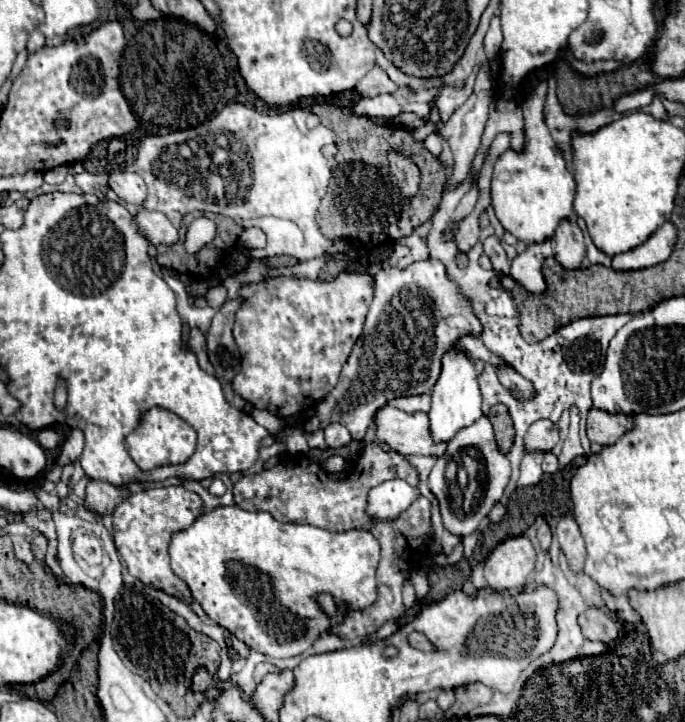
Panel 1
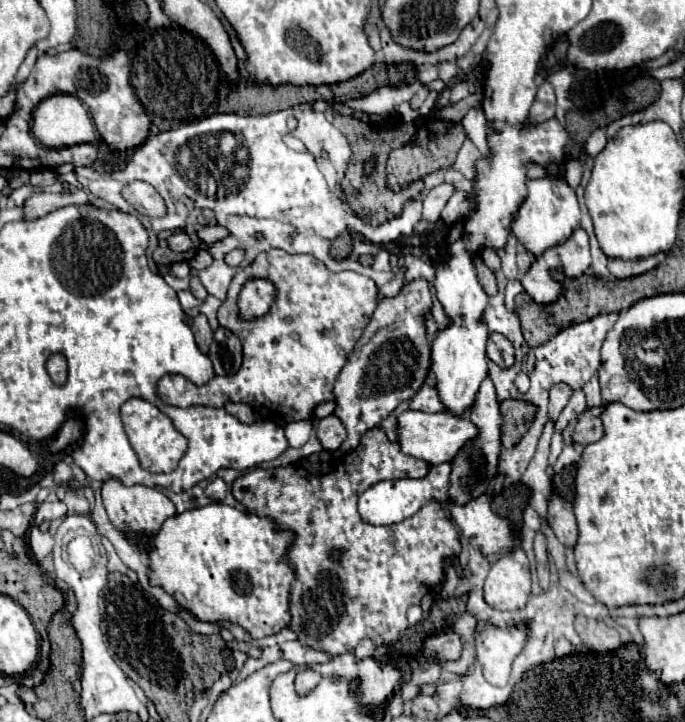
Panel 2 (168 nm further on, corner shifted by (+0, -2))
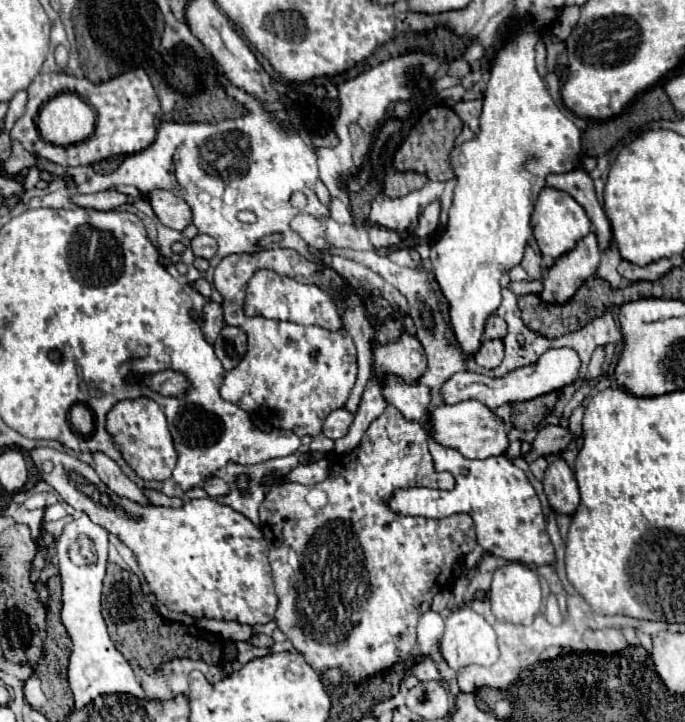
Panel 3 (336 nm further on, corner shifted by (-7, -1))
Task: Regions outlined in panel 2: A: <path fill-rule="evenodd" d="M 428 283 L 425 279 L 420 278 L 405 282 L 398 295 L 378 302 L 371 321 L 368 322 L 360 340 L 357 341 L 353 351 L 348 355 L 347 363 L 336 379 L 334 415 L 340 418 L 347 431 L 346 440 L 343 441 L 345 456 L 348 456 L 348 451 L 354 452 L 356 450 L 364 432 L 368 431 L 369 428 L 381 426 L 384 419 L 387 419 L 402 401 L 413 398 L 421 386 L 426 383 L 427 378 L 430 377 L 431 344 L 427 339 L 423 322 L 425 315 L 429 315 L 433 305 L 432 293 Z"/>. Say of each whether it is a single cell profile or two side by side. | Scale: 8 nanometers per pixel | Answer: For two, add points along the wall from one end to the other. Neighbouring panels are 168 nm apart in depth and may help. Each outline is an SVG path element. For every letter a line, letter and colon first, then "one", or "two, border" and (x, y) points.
A: one

